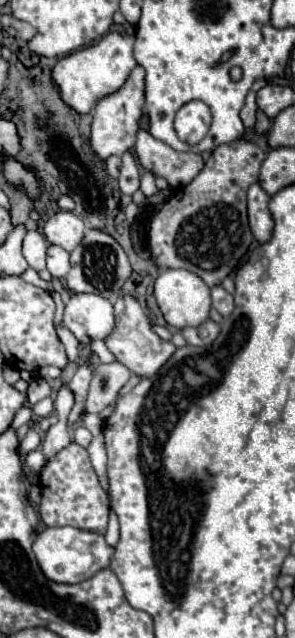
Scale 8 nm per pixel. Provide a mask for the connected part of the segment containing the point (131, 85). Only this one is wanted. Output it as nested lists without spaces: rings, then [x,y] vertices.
[[[136,67],[122,89],[118,89],[112,95],[102,97],[96,103],[94,119],[92,119],[92,131],[90,131],[90,147],[96,157],[102,161],[110,155],[122,155],[132,149],[134,137],[138,131],[138,119],[144,115],[144,71],[142,67]]]

